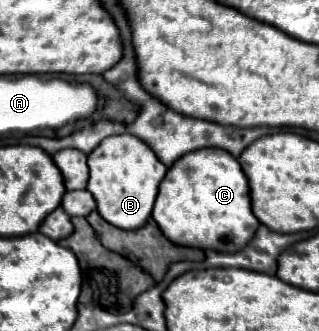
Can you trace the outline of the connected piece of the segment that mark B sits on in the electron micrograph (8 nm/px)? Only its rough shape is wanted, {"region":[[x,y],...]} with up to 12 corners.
{"region":[[139,137],[89,153],[87,191],[119,229],[143,227],[167,171]]}

